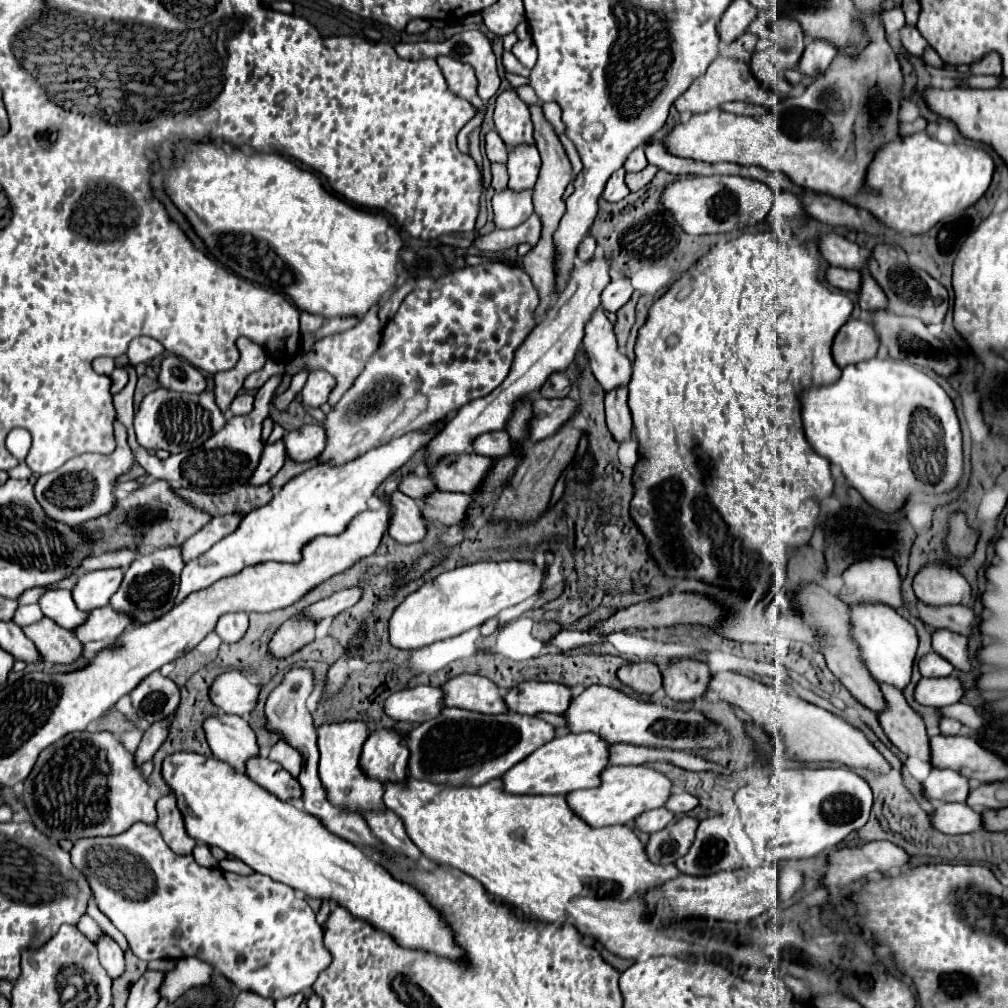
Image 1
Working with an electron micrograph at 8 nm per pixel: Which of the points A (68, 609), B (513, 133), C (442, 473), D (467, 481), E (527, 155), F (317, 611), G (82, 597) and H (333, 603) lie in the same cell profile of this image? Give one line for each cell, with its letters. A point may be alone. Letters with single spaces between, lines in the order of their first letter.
A
B
C D
E
F H
G

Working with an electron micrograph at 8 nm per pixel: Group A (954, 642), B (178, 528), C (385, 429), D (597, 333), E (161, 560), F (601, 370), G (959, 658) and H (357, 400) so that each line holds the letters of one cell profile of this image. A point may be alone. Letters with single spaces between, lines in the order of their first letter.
A G
B
C H
D F
E

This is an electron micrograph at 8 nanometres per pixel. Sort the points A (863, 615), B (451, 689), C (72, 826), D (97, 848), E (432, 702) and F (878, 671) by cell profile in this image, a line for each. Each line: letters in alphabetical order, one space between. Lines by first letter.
A F
B
C
D
E

